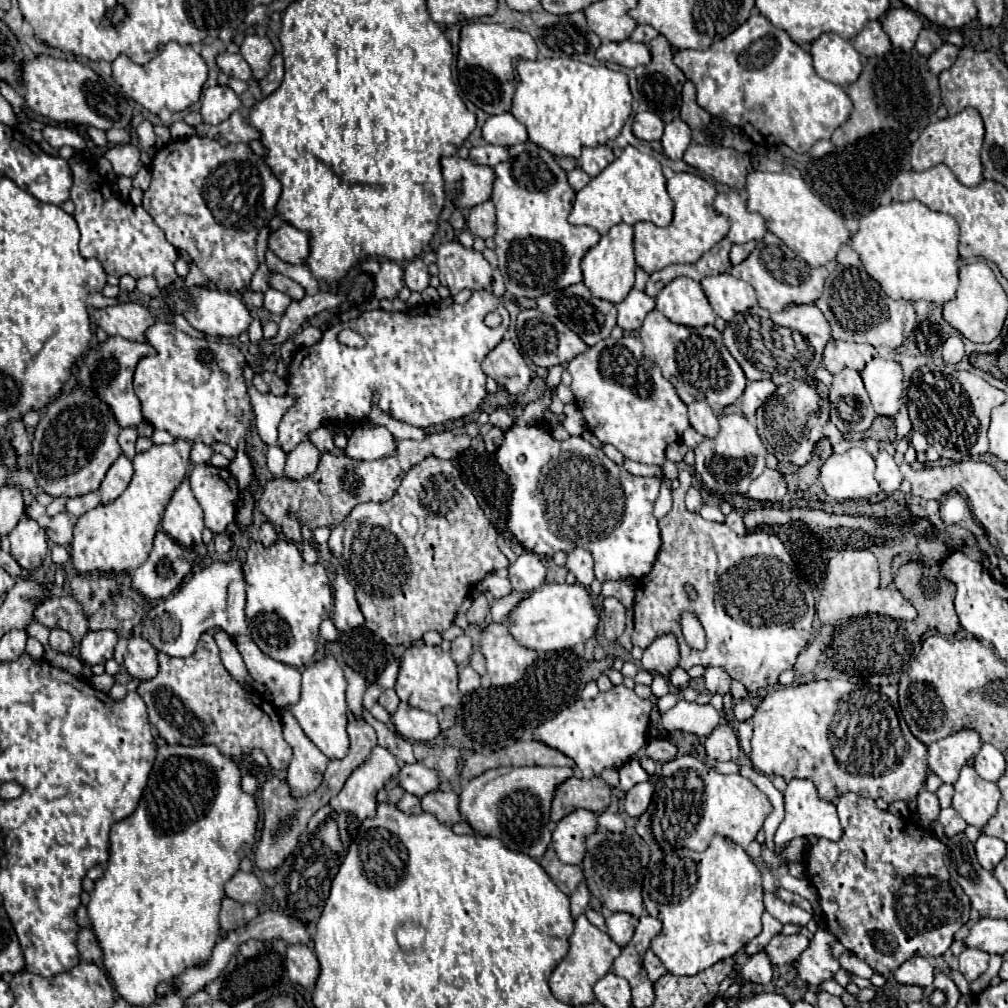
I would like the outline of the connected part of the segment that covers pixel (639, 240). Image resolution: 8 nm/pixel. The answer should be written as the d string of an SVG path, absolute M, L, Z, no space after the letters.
M680 172L674 174L666 182L668 194L674 200L674 220L670 226L660 228L654 224L636 224L634 226L634 254L636 264L644 268L648 274L662 270L670 264L692 264L696 262L704 252L708 252L712 246L716 246L730 230L730 220L722 214L718 214L712 206L716 198L716 188L712 182L690 174Z

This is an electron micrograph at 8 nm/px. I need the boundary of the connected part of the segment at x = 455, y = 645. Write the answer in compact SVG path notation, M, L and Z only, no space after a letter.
M466 634L458 636L456 640L452 640L452 650L450 650L450 652L452 652L454 662L456 662L456 664L466 664L466 662L470 660L472 648L474 648L472 638L470 638L470 636L466 636Z

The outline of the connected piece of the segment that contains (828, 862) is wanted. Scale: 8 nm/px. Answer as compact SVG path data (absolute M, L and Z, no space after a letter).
M860 794L840 796L838 810L844 834L836 842L818 838L816 844L812 844L806 856L806 874L818 890L820 906L826 914L826 928L852 954L866 962L874 972L882 974L890 988L896 988L894 970L902 962L912 956L944 956L954 942L954 934L970 918L970 898L956 882L950 882L944 864L946 846L940 840L888 810L878 810L872 798Z

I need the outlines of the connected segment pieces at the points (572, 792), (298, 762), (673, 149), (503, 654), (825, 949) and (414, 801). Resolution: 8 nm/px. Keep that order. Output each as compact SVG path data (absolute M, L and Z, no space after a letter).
M594 776L590 780L584 778L568 778L562 782L556 790L554 802L552 802L552 820L560 822L564 816L578 808L586 808L592 812L600 812L610 804L610 786L604 778Z
M282 712L282 726L284 726L284 740L294 750L286 780L294 798L304 798L322 784L328 758L308 740L298 722L288 712Z
M674 118L670 124L666 124L664 136L662 136L660 142L664 146L664 154L670 160L682 160L686 148L692 142L690 126L686 126L686 122L682 122L680 118Z
M488 622L478 636L478 648L486 658L486 672L494 686L508 686L518 682L528 670L530 662L538 658L536 650L514 642L508 622Z
M818 926L810 946L800 954L796 962L796 972L802 982L822 984L834 978L834 974L840 970L840 964L830 954L834 940L836 938L824 926Z
M404 794L404 798L396 804L402 812L406 814L422 814L422 806L420 806L420 798L414 794Z

